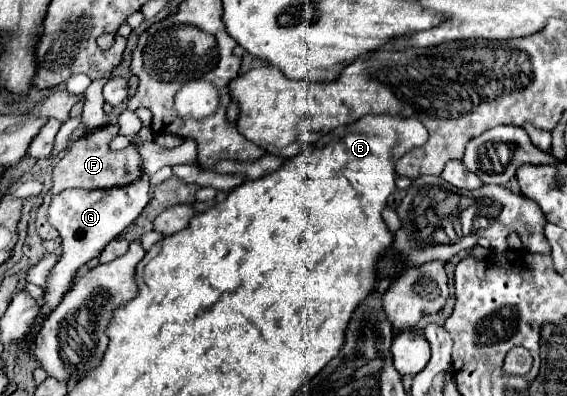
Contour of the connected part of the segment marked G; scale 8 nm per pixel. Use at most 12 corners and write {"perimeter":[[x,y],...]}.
{"perimeter":[[149,177],[115,191],[55,195],[49,221],[63,253],[49,277],[37,333],[71,289],[149,203]]}

